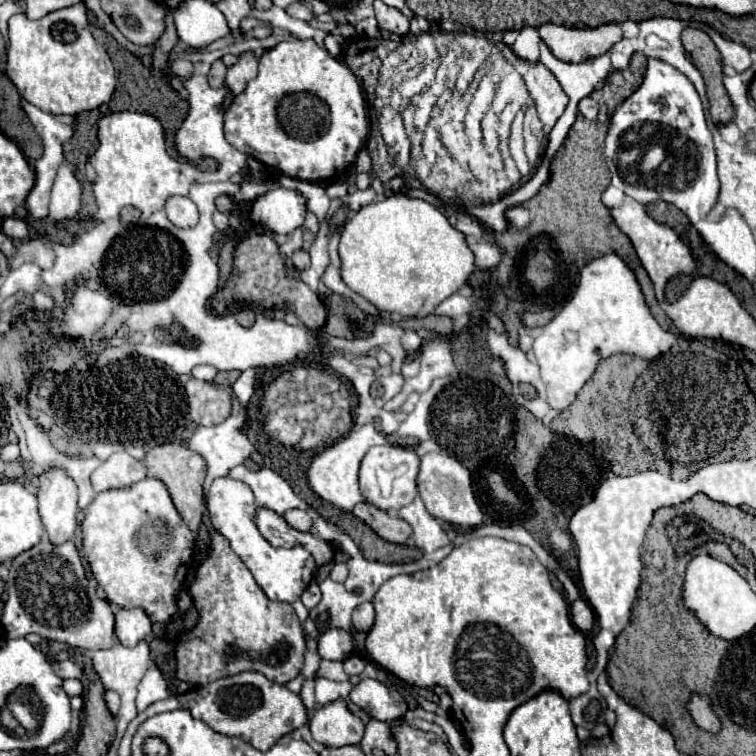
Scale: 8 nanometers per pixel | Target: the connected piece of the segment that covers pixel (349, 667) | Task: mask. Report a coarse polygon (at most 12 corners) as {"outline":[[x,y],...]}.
{"outline":[[349,656],[345,672],[349,676],[361,674],[365,660],[359,656]]}

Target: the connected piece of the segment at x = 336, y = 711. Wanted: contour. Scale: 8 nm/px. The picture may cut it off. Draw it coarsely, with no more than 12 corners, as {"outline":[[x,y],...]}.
{"outline":[[343,700],[315,710],[309,730],[329,748],[359,744],[365,724]]}

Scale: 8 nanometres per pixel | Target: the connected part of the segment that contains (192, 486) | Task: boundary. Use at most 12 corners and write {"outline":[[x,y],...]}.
{"outline":[[181,442],[151,448],[147,476],[167,486],[193,532],[203,516],[205,460]]}

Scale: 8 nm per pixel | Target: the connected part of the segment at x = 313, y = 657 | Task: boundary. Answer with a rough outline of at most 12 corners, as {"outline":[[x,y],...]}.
{"outline":[[307,638],[305,678],[315,676],[321,658],[317,654],[317,640]]}

